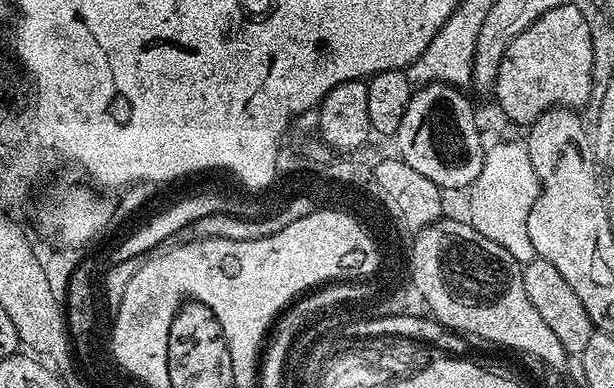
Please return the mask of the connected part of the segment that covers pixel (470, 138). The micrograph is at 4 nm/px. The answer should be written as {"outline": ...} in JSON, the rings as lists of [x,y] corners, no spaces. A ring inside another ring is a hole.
{"outline":[[[439,81],[415,88],[396,134],[397,156],[408,163],[412,171],[420,171],[424,179],[432,179],[443,191],[469,190],[486,158],[486,149],[474,122],[474,109],[462,93],[461,88]]]}

